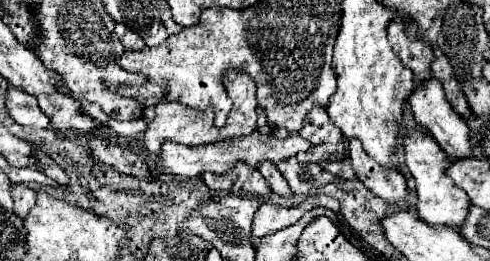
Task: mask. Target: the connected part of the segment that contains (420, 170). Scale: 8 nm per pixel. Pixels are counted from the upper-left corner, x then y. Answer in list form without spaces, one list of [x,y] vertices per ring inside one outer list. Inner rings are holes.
[[[409,131],[407,139],[405,139],[405,165],[409,167],[411,175],[415,177],[417,183],[417,213],[419,217],[435,227],[435,225],[443,225],[443,227],[461,227],[465,223],[465,217],[469,215],[469,197],[463,189],[459,189],[453,179],[447,175],[447,169],[453,165],[453,159],[449,155],[445,155],[445,151],[437,145],[437,141],[433,141],[433,137],[419,133],[419,131]]]

